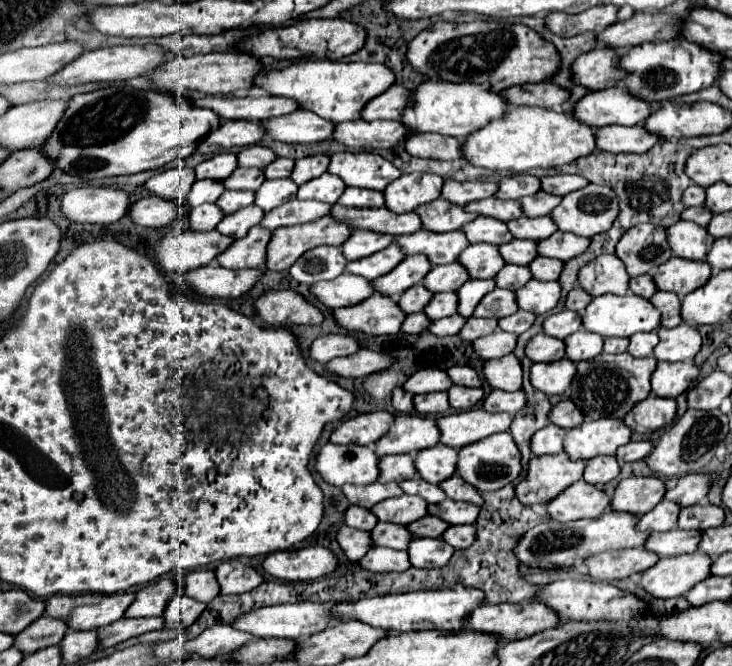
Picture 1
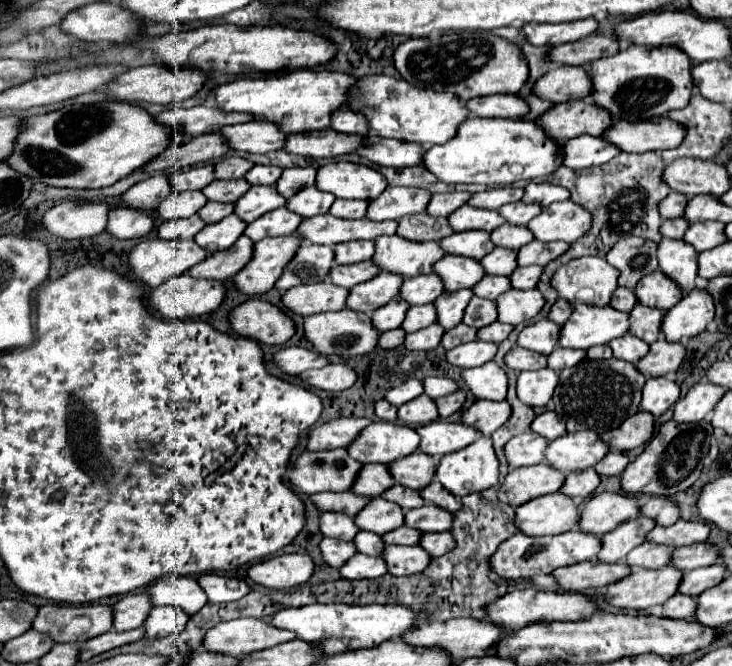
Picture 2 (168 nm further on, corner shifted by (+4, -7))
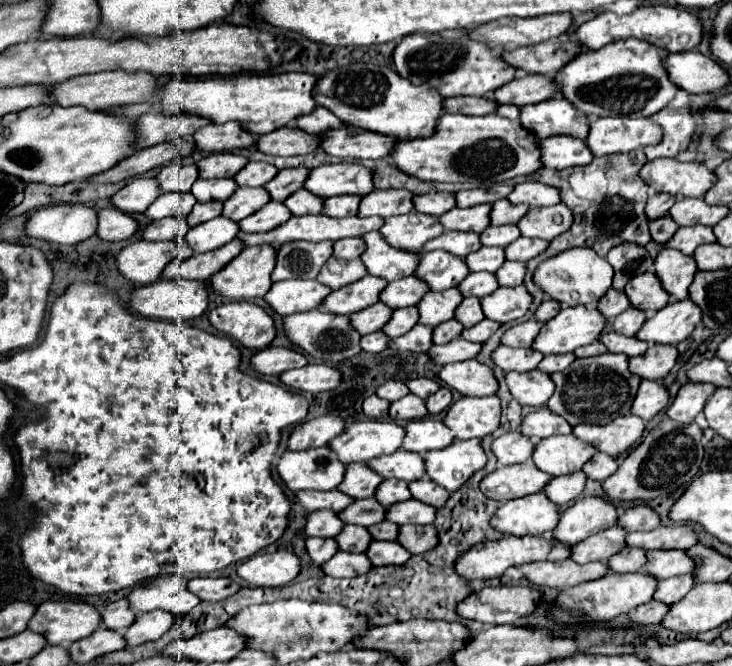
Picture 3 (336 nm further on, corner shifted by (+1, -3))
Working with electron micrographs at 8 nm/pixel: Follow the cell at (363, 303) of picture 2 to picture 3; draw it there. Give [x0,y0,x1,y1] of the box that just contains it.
[324,275,388,315]

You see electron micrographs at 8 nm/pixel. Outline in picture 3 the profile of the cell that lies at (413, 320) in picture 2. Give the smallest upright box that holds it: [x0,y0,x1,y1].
[382,307,420,339]

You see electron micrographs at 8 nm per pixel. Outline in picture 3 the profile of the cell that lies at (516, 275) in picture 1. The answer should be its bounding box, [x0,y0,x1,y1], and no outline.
[458,273,498,297]

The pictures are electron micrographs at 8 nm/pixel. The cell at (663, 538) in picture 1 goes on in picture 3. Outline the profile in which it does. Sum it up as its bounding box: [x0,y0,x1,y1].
[608,547,648,573]

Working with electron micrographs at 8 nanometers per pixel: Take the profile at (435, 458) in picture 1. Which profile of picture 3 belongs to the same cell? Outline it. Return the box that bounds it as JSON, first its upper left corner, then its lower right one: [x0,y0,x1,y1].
[368,449,426,481]

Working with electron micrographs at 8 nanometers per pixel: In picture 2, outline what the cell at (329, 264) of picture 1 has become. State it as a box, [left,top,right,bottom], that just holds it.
[275,243,335,291]

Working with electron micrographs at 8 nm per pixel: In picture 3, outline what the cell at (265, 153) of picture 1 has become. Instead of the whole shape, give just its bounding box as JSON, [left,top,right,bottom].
[196,153,248,179]

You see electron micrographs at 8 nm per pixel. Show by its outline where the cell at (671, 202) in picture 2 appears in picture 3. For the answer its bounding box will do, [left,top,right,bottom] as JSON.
[646,193,676,219]

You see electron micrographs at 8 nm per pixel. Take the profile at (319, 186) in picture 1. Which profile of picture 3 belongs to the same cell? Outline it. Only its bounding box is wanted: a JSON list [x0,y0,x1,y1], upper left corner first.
[284,189,324,215]

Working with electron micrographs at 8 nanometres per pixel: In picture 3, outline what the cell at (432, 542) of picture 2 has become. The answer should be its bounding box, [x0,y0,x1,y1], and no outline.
[398,525,438,555]

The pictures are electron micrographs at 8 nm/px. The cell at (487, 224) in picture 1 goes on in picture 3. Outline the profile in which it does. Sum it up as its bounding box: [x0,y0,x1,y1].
[424,231,482,257]

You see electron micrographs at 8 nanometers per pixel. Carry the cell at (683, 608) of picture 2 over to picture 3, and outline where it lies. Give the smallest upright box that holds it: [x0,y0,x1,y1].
[632,601,670,625]

